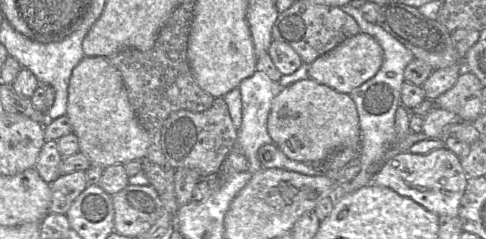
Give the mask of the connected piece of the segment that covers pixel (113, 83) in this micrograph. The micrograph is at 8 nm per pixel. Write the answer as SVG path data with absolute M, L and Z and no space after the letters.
M95 56L84 57L73 69L68 87L67 117L73 132L79 141L79 152L90 160L92 166L109 167L115 164L126 164L141 160L149 147L149 136L137 120L130 105L127 90L120 72L108 58Z

